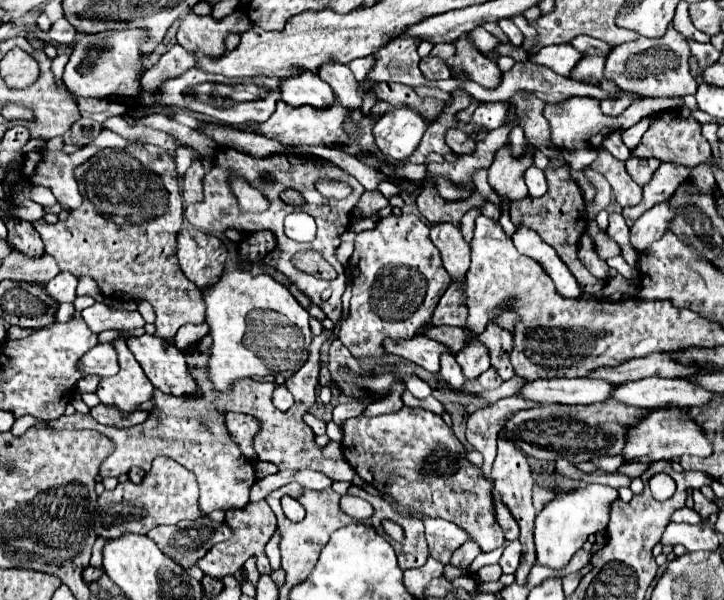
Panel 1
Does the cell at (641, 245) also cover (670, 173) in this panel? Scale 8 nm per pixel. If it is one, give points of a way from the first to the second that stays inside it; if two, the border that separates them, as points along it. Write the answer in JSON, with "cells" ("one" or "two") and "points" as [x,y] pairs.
{"cells":"two","points":[[635,221],[635,219],[638,219],[644,212],[646,212],[646,210],[648,210],[648,208],[658,205],[660,202],[668,202]]}

